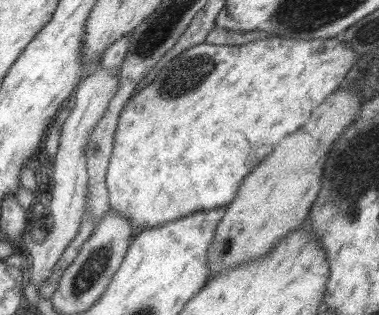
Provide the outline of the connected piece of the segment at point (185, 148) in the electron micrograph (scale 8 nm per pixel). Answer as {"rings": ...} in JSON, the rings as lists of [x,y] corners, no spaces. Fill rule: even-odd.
{"rings":[[[262,35],[259,40],[240,46],[216,46],[201,43],[183,50],[183,53],[175,56],[165,67],[159,69],[159,73],[149,84],[143,86],[137,95],[129,98],[120,111],[105,175],[105,186],[111,210],[123,218],[128,218],[134,228],[145,230],[145,228],[153,228],[161,222],[171,222],[175,218],[183,218],[183,216],[199,210],[213,210],[213,208],[226,206],[237,193],[239,185],[249,171],[255,168],[267,154],[271,154],[271,144],[275,146],[277,142],[281,142],[281,138],[285,138],[287,134],[291,134],[299,126],[303,126],[309,120],[311,110],[315,106],[319,106],[333,92],[333,88],[339,86],[339,82],[343,80],[343,76],[347,74],[347,70],[351,68],[351,64],[355,60],[357,60],[357,56],[353,54],[353,50],[345,48],[337,40],[297,40],[295,38],[285,40],[285,38],[277,38],[274,35]]]}

